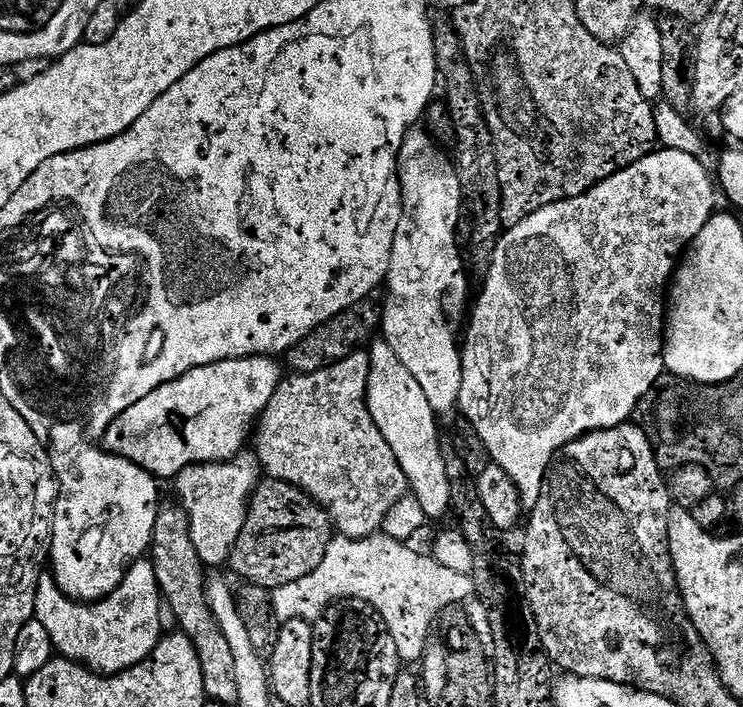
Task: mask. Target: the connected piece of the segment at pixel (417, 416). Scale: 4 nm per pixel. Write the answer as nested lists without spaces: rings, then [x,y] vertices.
[[[375,339],[368,348],[369,368],[367,380],[367,404],[379,433],[394,451],[394,456],[406,474],[411,495],[419,497],[420,506],[427,519],[434,520],[449,513],[450,506],[442,500],[440,504],[430,504],[427,497],[422,496],[420,484],[439,484],[446,486],[448,477],[440,451],[441,427],[438,428],[438,414],[430,406],[422,386],[414,379],[414,374],[402,365],[387,341]]]

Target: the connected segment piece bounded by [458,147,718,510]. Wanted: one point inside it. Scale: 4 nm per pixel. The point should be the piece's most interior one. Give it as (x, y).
(568, 336)

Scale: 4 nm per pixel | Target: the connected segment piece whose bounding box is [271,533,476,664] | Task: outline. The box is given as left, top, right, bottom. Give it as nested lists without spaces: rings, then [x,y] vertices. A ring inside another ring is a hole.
[[[381,533],[367,536],[366,539],[353,541],[349,545],[350,550],[342,554],[342,558],[334,556],[325,557],[324,562],[319,564],[316,572],[306,578],[299,579],[298,582],[288,583],[271,591],[272,605],[274,606],[275,616],[282,624],[291,620],[316,621],[322,606],[328,605],[332,600],[340,598],[352,598],[360,600],[373,606],[371,608],[378,613],[384,625],[390,630],[390,636],[394,639],[394,644],[398,648],[400,659],[403,663],[419,663],[424,656],[424,652],[430,643],[430,630],[438,614],[444,608],[460,606],[464,600],[473,599],[476,596],[476,580],[471,574],[459,574],[446,566],[442,566],[431,555],[418,554],[412,550],[411,545],[403,541],[392,539]],[[327,570],[344,571],[344,578],[338,576],[330,577]]]

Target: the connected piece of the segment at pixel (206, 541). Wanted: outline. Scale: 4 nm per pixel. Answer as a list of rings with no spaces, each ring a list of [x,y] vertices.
[[[248,450],[222,464],[196,464],[193,468],[182,470],[176,477],[174,487],[188,517],[194,550],[209,569],[216,570],[220,568],[219,564],[229,563],[232,548],[238,542],[238,534],[248,517],[248,502],[261,479],[260,462]]]

